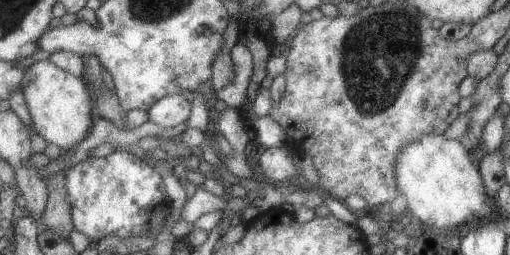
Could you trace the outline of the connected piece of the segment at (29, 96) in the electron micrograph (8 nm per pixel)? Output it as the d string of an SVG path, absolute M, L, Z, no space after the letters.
M43 59L25 67L21 91L36 132L48 143L64 151L81 144L89 136L94 125L93 100L84 79L61 70L49 59Z

